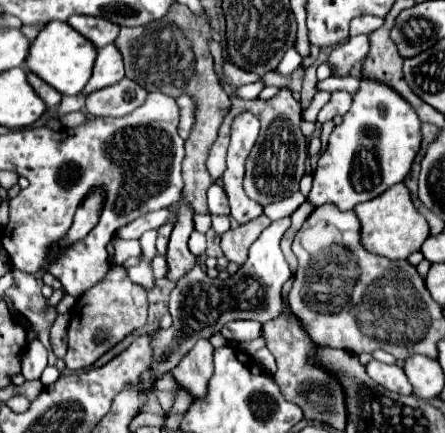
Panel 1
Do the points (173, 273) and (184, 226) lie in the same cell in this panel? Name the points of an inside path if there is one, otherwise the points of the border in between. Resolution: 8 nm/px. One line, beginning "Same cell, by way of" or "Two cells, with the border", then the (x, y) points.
Same cell, by way of (172, 251)

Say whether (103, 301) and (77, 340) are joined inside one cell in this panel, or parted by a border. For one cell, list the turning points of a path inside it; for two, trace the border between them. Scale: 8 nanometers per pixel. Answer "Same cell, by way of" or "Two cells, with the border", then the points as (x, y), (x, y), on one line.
Same cell, by way of (85, 321)

